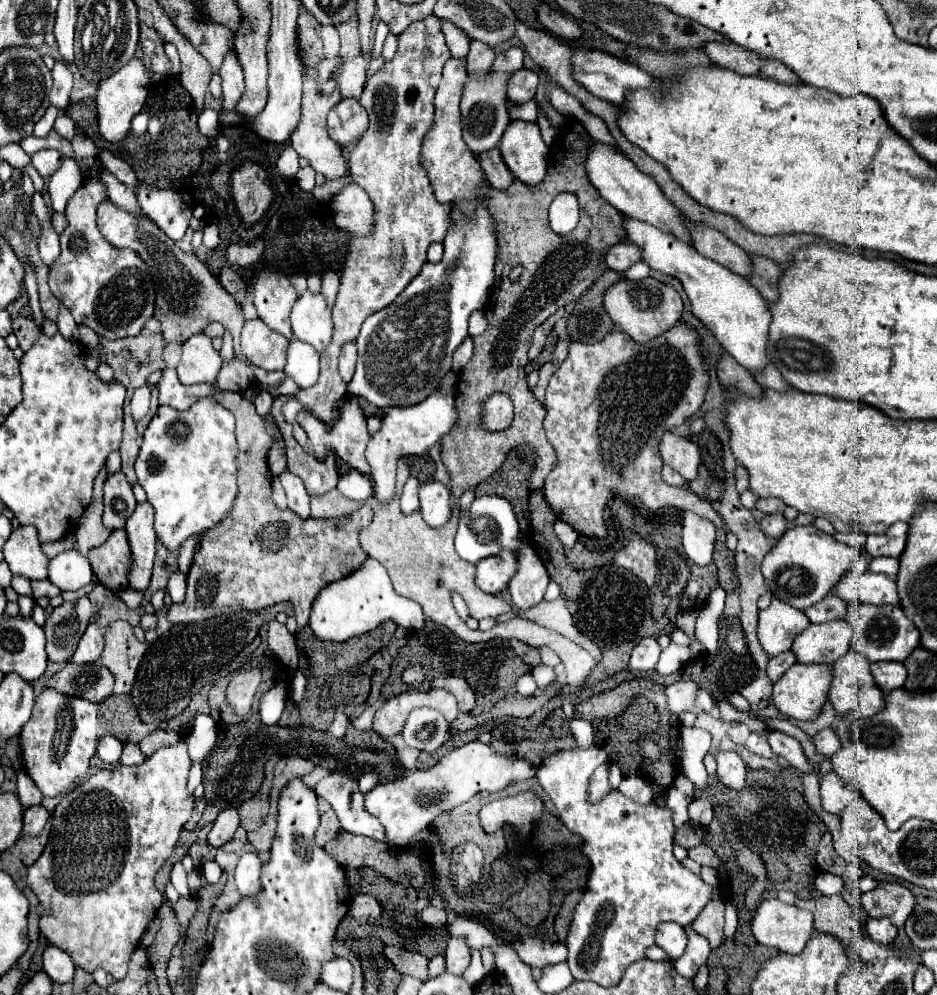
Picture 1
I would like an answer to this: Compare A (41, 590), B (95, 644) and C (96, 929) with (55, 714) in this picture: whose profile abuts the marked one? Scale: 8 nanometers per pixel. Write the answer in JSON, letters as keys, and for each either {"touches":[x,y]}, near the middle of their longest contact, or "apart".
{"A":"apart","B":"apart","C":{"touches":[73,785]}}

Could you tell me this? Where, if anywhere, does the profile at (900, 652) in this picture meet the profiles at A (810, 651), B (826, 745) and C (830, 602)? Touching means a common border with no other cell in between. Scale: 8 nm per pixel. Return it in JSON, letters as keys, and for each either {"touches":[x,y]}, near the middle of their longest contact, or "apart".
{"A":{"touches":[851,632]},"B":"apart","C":{"touches":[846,611]}}

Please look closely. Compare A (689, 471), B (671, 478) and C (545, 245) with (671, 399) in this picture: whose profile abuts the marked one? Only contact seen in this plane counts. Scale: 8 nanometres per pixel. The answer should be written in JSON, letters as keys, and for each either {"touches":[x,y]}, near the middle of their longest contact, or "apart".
{"A":{"touches":[658,444]},"B":{"touches":[667,482]},"C":{"touches":[550,443]}}

